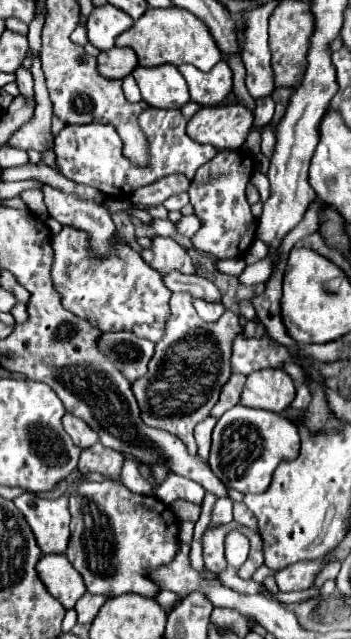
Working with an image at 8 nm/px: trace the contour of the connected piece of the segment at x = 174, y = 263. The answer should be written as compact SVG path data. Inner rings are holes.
M154 236L152 246L144 248L140 252L140 256L142 256L144 262L148 262L160 274L166 274L170 270L180 270L184 274L194 274L194 266L192 266L192 260L190 260L188 252L178 242L174 242L172 238Z

